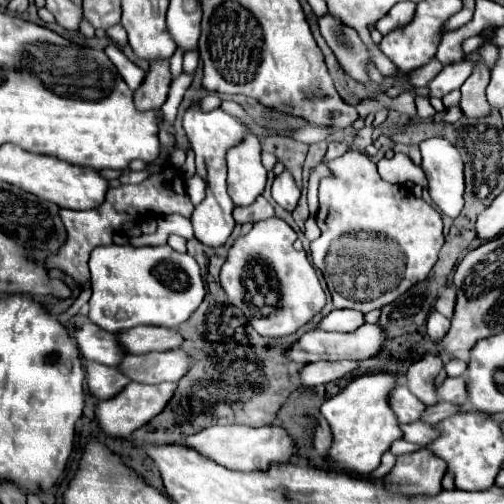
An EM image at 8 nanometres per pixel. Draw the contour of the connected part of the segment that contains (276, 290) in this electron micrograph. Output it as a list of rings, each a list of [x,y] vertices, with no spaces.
[[[273,216],[269,220],[257,222],[253,230],[231,246],[227,262],[221,268],[221,286],[225,294],[229,296],[229,302],[237,308],[243,310],[251,326],[261,334],[261,336],[273,336],[273,338],[283,338],[293,332],[297,332],[301,326],[305,326],[315,314],[319,314],[325,306],[325,292],[319,284],[317,272],[307,260],[305,252],[299,252],[293,248],[297,240],[297,232],[281,218]]]

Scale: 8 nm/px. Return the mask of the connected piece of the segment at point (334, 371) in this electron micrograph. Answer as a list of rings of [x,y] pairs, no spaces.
[[[339,360],[339,362],[311,362],[303,368],[301,380],[305,386],[317,386],[317,384],[327,384],[331,380],[343,378],[345,374],[357,370],[357,362],[353,360]]]

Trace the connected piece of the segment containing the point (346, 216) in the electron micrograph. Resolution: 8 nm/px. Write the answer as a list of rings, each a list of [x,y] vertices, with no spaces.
[[[349,150],[325,164],[331,174],[319,182],[319,210],[315,218],[321,228],[321,236],[311,242],[313,264],[323,272],[335,308],[353,308],[361,312],[383,308],[409,290],[409,286],[425,280],[435,266],[443,246],[441,214],[421,198],[413,196],[407,186],[381,180],[375,162],[361,152]]]

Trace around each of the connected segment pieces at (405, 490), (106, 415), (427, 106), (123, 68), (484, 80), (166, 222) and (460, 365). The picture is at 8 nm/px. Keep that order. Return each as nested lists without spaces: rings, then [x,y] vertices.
[[[421,448],[419,452],[413,454],[403,454],[397,456],[397,464],[391,470],[391,474],[385,478],[385,482],[391,486],[391,492],[401,492],[407,496],[417,496],[417,494],[439,494],[441,490],[441,478],[447,472],[447,462],[439,456],[435,456],[431,450]]]
[[[131,382],[115,398],[103,400],[97,404],[95,416],[99,420],[101,430],[107,432],[109,436],[121,436],[121,438],[131,436],[135,430],[143,428],[147,422],[151,422],[151,418],[155,418],[157,414],[161,414],[165,410],[165,406],[169,404],[169,398],[173,398],[173,394],[175,394],[175,388],[177,388],[177,384],[169,384],[169,382],[159,384],[159,386],[147,386],[147,384]]]
[[[418,96],[415,100],[415,104],[417,108],[417,116],[420,118],[433,117],[436,113],[433,106],[429,103],[429,98]]]
[[[109,44],[109,46],[105,48],[105,54],[107,54],[109,60],[115,64],[115,68],[119,70],[119,74],[121,74],[123,80],[127,82],[127,86],[133,88],[133,90],[137,90],[137,88],[141,86],[143,78],[145,78],[145,72],[143,72],[137,64],[133,64],[115,44]]]
[[[473,58],[473,74],[467,78],[467,82],[461,86],[461,110],[469,118],[479,118],[483,114],[489,114],[491,106],[485,98],[485,88],[489,84],[487,67],[479,60]]]
[[[167,216],[167,218],[157,218],[157,232],[149,234],[149,236],[137,236],[131,238],[133,246],[155,246],[155,244],[165,244],[169,234],[177,234],[183,238],[193,238],[193,226],[189,218],[183,216]]]
[[[453,358],[453,360],[449,360],[449,362],[445,364],[445,370],[447,370],[447,376],[461,376],[461,374],[465,374],[467,364],[465,364],[463,360]]]

